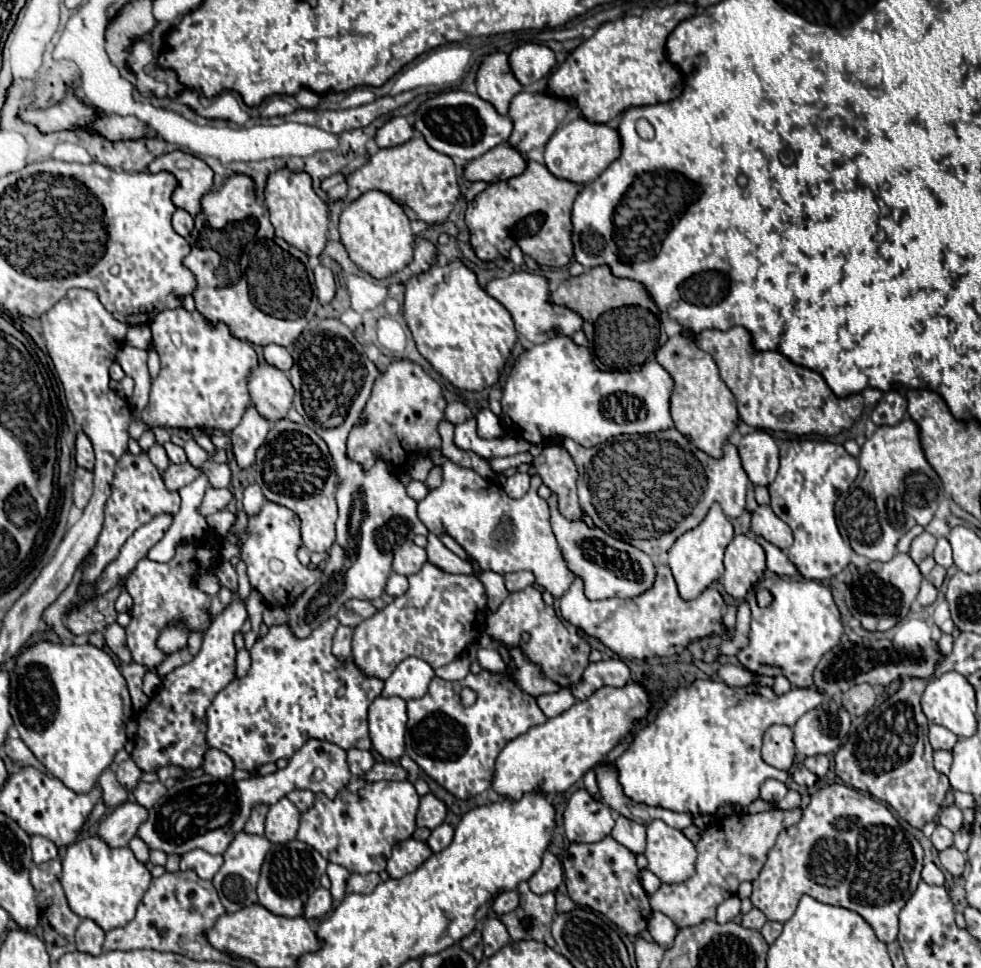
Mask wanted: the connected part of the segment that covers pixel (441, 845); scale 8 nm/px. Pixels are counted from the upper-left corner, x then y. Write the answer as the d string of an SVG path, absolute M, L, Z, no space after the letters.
M442 823L442 825L438 825L438 827L432 831L432 835L430 835L430 839L428 839L426 843L430 845L430 849L432 849L434 853L438 853L438 851L446 849L446 847L452 843L452 839L454 839L454 827L448 825L448 823Z

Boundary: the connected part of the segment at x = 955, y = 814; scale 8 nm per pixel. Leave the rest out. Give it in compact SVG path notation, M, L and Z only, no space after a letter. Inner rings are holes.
M954 805L942 807L938 823L944 825L944 827L948 827L950 831L958 831L962 827L962 811L958 807L954 807Z

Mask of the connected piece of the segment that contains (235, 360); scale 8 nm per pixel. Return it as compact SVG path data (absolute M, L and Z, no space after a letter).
M184 307L158 313L150 329L152 349L160 355L162 369L152 381L150 403L140 413L144 423L164 429L210 427L232 433L250 403L246 375L258 363L254 347L236 339L224 323L210 323L200 311L190 313Z

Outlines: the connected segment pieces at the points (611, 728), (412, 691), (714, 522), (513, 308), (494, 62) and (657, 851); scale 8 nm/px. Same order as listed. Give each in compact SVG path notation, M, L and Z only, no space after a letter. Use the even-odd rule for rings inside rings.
M628 683L620 689L602 687L590 699L578 701L562 715L548 719L544 725L530 727L526 733L508 741L496 759L492 789L512 801L532 791L544 795L562 793L600 763L648 711L648 695L640 685Z
M408 657L386 679L382 695L384 697L396 695L402 697L404 701L420 699L422 695L426 695L432 677L434 677L434 669L424 659Z
M714 503L698 527L686 531L676 539L676 543L668 551L668 565L672 569L682 599L696 599L710 583L722 577L724 571L722 559L732 537L734 537L734 529L730 519L724 515L722 507Z
M516 271L504 279L492 279L486 287L488 295L492 295L498 303L502 303L510 315L518 333L533 344L541 344L550 338L554 333L562 335L574 335L582 329L582 317L562 305L550 303L550 285L548 279L532 273L532 271Z
M492 53L484 59L478 69L476 87L478 95L484 101L492 103L500 115L508 113L512 97L522 91L522 85L510 69L506 53Z
M660 819L648 825L648 847L644 855L648 859L648 869L664 883L682 883L694 875L694 843L680 829Z

